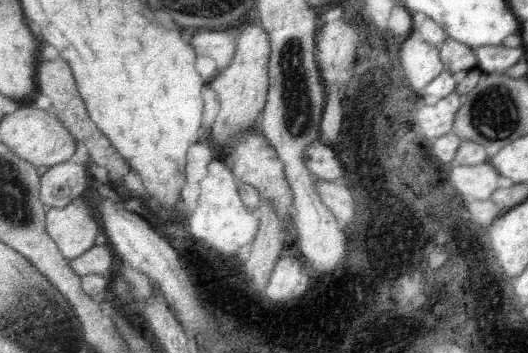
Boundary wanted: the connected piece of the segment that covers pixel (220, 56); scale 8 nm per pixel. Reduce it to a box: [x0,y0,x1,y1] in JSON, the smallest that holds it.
[189,32,237,72]

